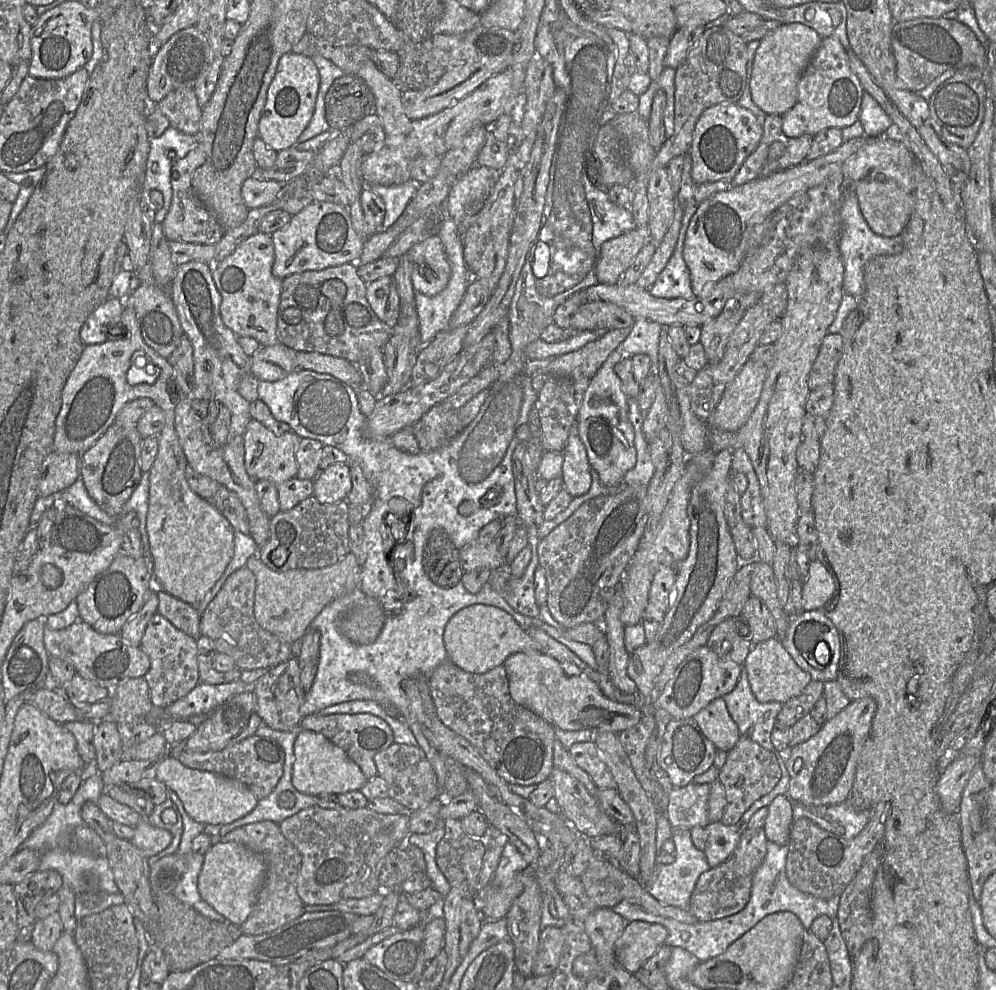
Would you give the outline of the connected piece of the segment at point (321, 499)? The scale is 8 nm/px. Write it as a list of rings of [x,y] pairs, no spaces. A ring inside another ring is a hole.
[[[335,463],[320,471],[313,480],[313,496],[321,504],[335,504],[345,500],[352,481],[348,463]]]

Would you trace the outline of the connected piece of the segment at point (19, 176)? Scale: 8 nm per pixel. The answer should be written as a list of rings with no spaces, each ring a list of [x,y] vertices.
[[[45,166],[36,170],[29,170],[22,173],[6,172],[4,175],[12,182],[19,185],[19,193],[17,199],[12,204],[9,220],[3,230],[3,234],[8,234],[14,225],[18,215],[26,206],[30,196],[34,191],[34,187],[41,181],[45,174]]]

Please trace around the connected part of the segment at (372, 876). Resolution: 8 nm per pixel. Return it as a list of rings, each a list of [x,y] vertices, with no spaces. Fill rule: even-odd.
[[[317,805],[305,808],[284,819],[279,824],[279,828],[284,837],[301,854],[302,862],[296,880],[296,890],[305,905],[335,904],[344,899],[360,899],[377,893],[378,877],[383,859],[410,833],[409,812],[380,814],[366,807],[325,809]]]

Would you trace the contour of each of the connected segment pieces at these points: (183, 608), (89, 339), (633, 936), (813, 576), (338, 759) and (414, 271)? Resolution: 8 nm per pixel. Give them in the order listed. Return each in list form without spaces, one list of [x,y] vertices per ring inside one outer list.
[[[160,591],[156,593],[159,599],[157,613],[167,618],[176,628],[198,640],[201,634],[201,615],[194,606],[178,598]]]
[[[109,298],[99,305],[83,324],[80,337],[84,345],[106,342],[115,331],[115,323],[121,320],[124,301]]]
[[[642,920],[626,922],[614,945],[617,964],[634,974],[665,944],[668,931],[657,923]]]
[[[817,559],[811,562],[809,577],[803,582],[803,610],[821,609],[835,592],[835,581]]]
[[[310,730],[299,732],[294,743],[295,760],[292,770],[292,784],[303,794],[341,794],[359,791],[367,779],[359,766],[338,746],[324,735]]]
[[[438,236],[414,245],[406,256],[411,265],[411,281],[415,292],[431,297],[447,286],[451,267]]]

